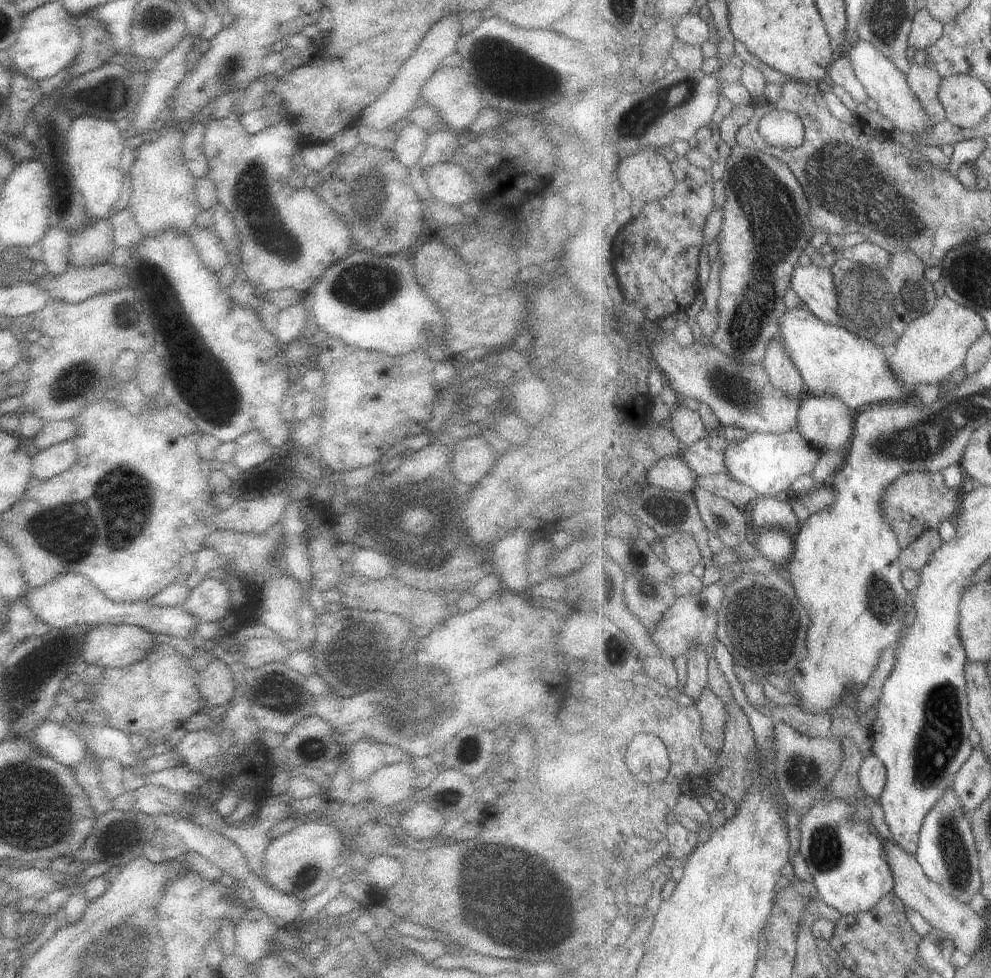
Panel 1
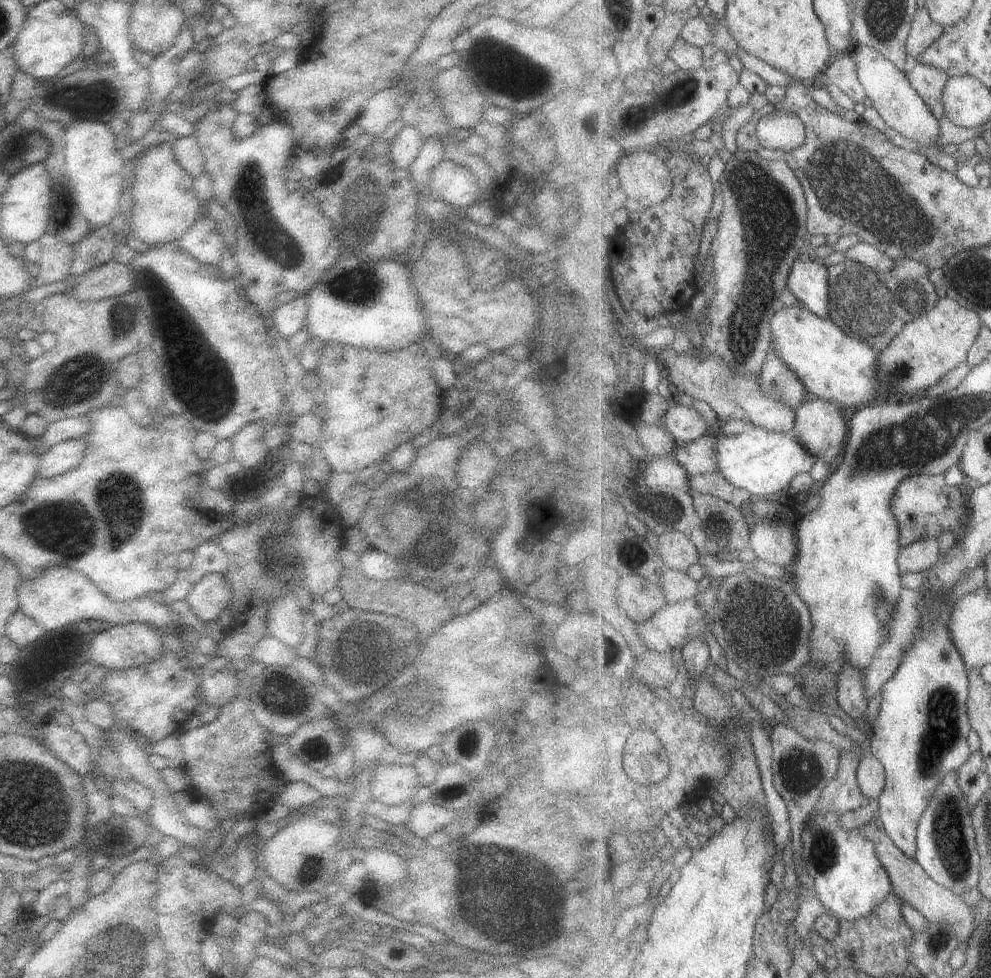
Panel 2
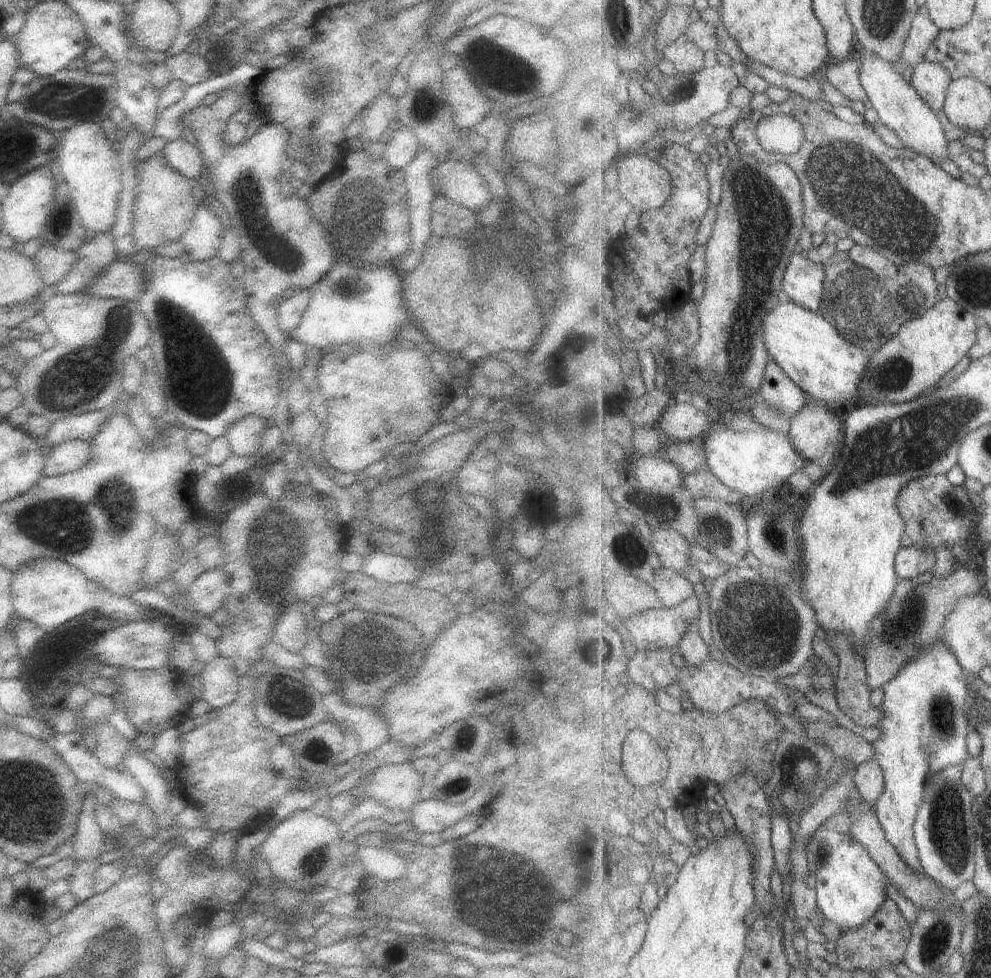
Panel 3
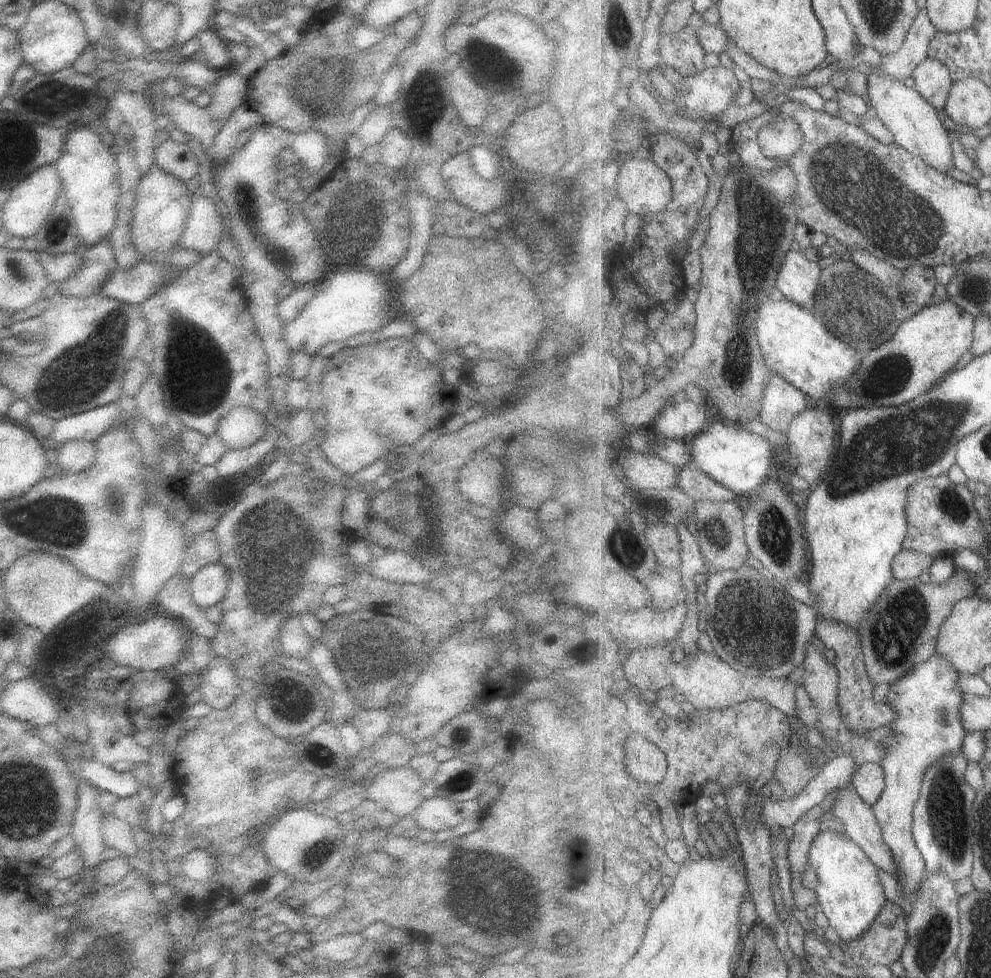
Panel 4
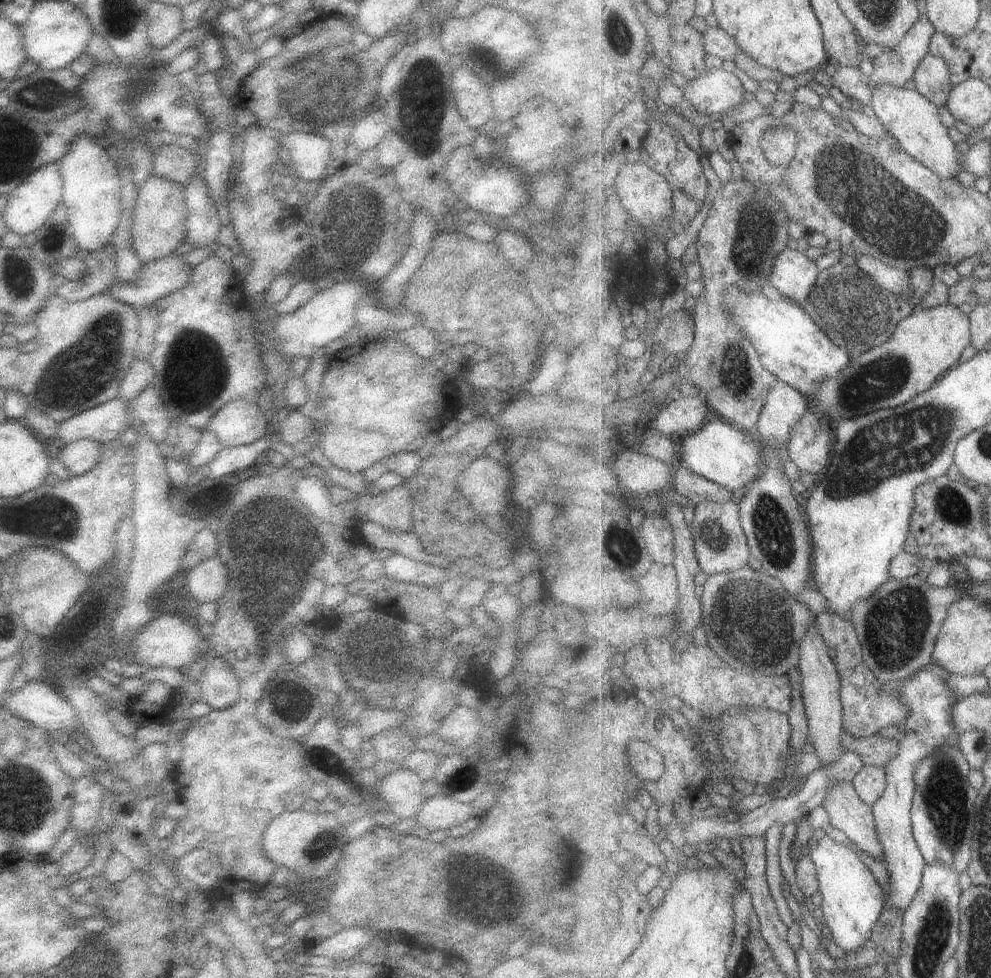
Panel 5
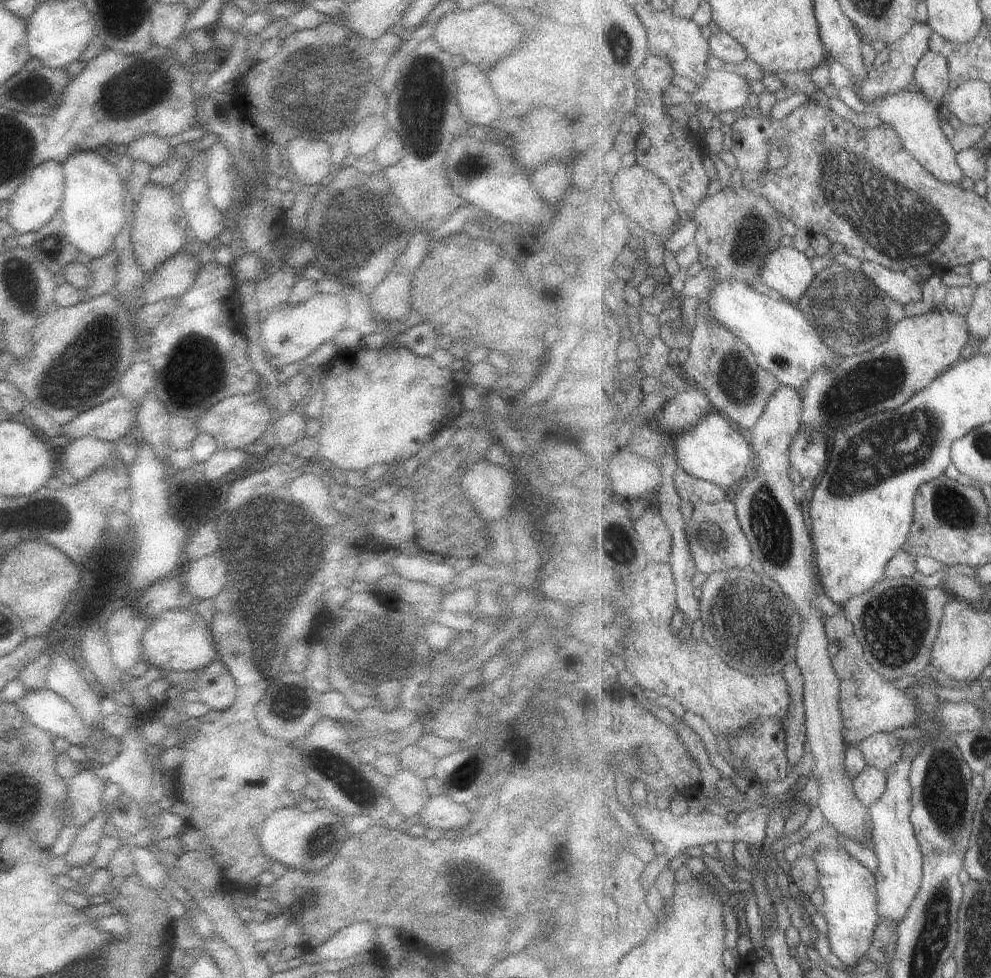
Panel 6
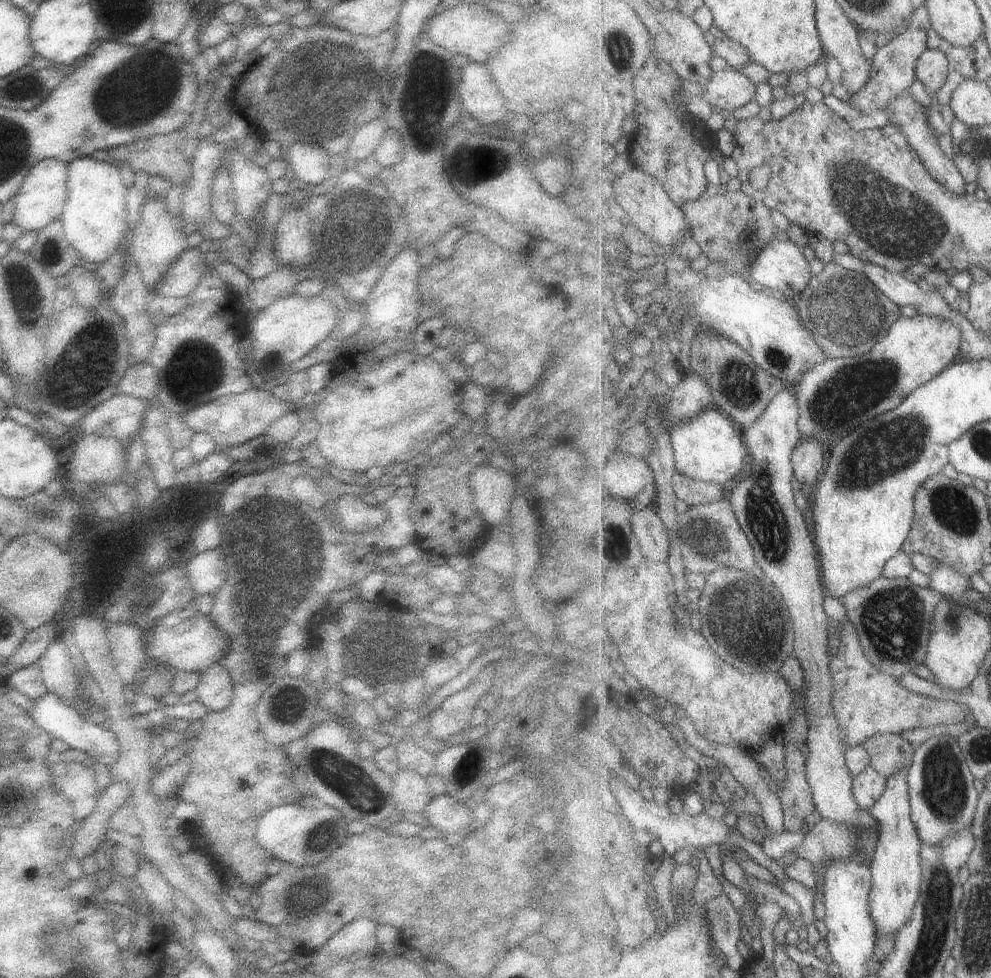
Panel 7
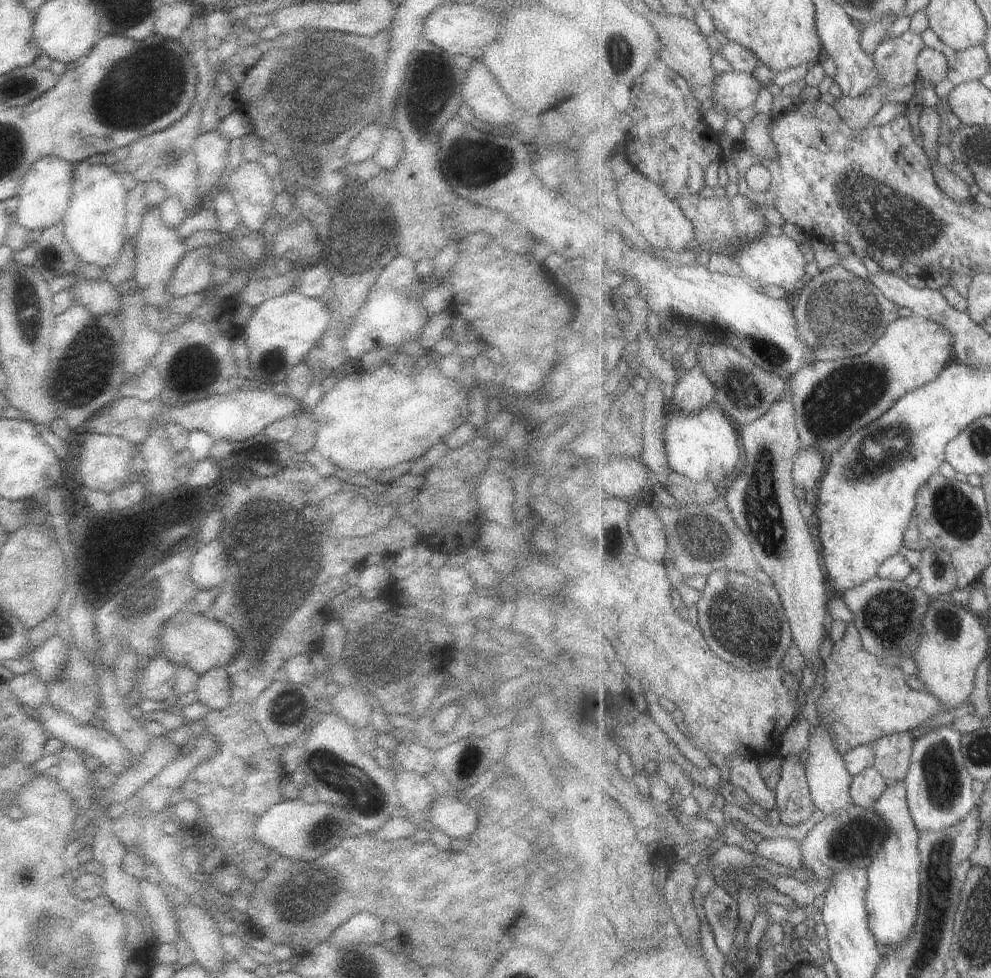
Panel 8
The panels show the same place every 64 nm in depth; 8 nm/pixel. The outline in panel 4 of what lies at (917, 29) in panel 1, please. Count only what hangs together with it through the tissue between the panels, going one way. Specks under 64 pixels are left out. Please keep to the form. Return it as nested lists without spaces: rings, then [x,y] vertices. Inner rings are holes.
[[[921,9],[903,46],[897,52],[879,56],[877,68],[881,69],[884,75],[903,81],[928,57],[931,41],[938,32],[927,9]]]

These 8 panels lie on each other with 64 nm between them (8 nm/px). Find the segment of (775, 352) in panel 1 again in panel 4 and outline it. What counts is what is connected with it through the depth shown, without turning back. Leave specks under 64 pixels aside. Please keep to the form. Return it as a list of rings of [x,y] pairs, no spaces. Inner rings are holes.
[[[771,373],[761,400],[761,422],[773,430],[788,432],[789,424],[809,406],[807,395],[780,374]]]

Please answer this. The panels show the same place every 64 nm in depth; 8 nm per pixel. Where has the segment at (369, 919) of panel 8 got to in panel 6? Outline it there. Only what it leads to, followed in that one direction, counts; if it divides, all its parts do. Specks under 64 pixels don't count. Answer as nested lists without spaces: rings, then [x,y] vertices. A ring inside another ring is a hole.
[[[367,921],[343,926],[327,939],[327,944],[315,948],[318,960],[337,960],[355,954],[372,952],[376,948],[376,928]]]

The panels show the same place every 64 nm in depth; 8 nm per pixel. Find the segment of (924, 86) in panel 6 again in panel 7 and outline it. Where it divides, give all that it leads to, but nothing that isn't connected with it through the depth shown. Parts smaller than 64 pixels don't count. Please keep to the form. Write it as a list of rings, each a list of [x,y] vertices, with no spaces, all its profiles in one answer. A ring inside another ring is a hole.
[[[927,49],[916,62],[916,75],[927,94],[938,96],[941,87],[947,82],[949,74],[947,55],[939,49]]]

